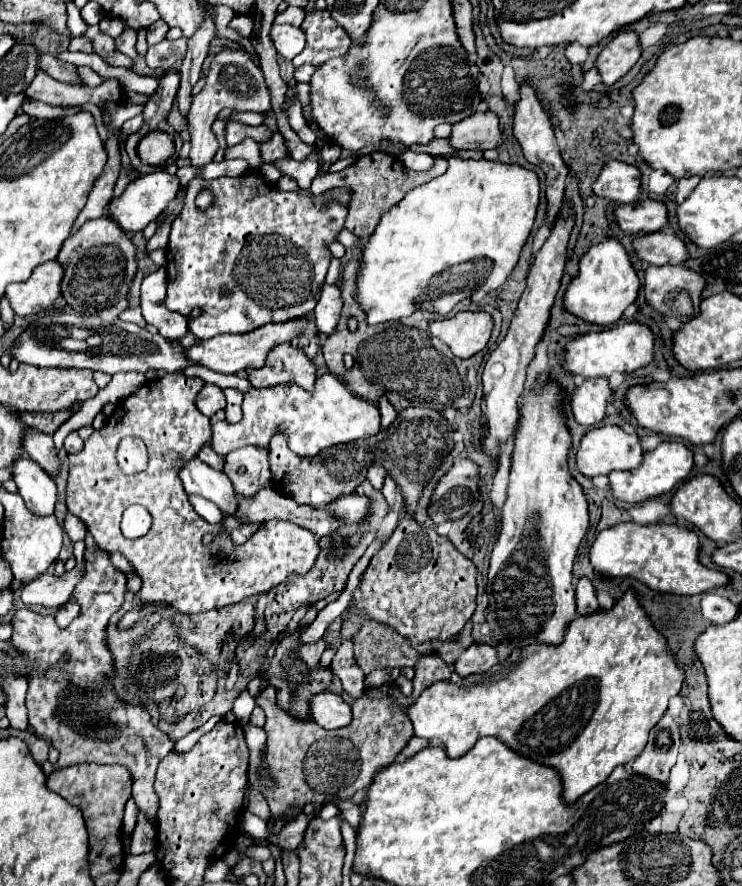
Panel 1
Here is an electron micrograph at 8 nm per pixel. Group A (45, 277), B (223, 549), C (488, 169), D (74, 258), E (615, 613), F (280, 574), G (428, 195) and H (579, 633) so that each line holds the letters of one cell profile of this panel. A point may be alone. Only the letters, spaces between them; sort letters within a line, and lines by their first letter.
A
B F
C G
D
E H

